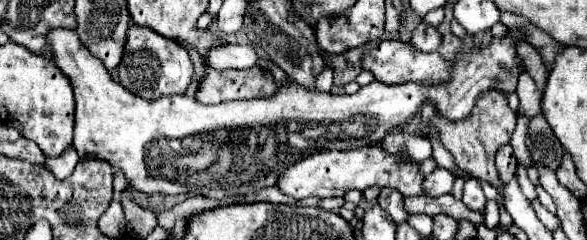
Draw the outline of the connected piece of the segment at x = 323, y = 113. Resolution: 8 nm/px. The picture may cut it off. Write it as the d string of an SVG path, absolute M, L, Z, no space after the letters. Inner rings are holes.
M57 28L51 30L47 36L47 44L51 46L51 52L55 54L55 64L65 76L69 76L75 102L77 102L77 114L75 114L75 138L73 144L79 152L79 158L87 158L89 154L95 154L101 160L111 162L113 168L119 168L125 172L125 178L131 188L139 192L161 192L161 194L187 194L187 196L209 196L209 198L227 198L227 196L239 196L253 190L261 190L267 186L275 186L277 178L285 168L301 160L303 156L311 156L321 150L349 150L349 148L361 148L379 142L387 132L393 128L409 122L417 112L421 112L423 104L431 104L445 120L457 122L467 116L471 116L475 108L475 100L489 90L501 90L503 94L513 94L517 88L517 78L523 72L523 68L517 64L517 42L527 40L527 36L521 30L507 28L507 34L503 38L493 38L487 46L471 48L467 52L457 54L457 58L451 64L451 76L443 84L385 84L379 80L373 80L367 86L361 86L357 94L351 96L335 96L329 92L309 90L301 88L295 82L289 82L287 86L277 88L277 92L269 98L253 98L253 100L233 100L233 102L221 102L215 106L201 104L195 98L189 96L163 96L159 100L143 100L137 96L131 96L129 90L125 90L121 84L111 80L107 68L99 58L95 58L81 42L79 36L73 30ZM225 146L239 146L237 152L223 152Z

